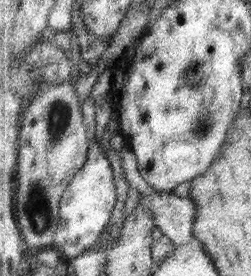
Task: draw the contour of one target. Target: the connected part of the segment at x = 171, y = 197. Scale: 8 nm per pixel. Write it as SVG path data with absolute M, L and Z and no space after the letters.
M158 192L140 194L139 202L155 215L155 226L169 237L173 246L189 244L195 239L192 227L197 218L197 203L191 197L181 198L172 192Z

